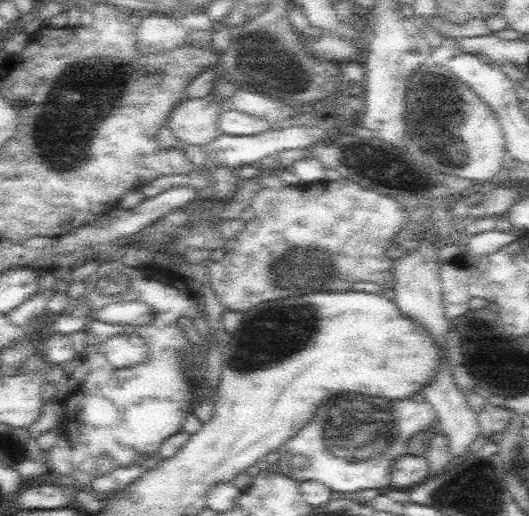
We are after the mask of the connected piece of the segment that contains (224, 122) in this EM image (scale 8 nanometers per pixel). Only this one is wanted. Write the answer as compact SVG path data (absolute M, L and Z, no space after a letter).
M234 108L221 112L221 118L219 118L219 131L230 137L253 136L277 126L277 124L269 123L265 117L249 115Z

